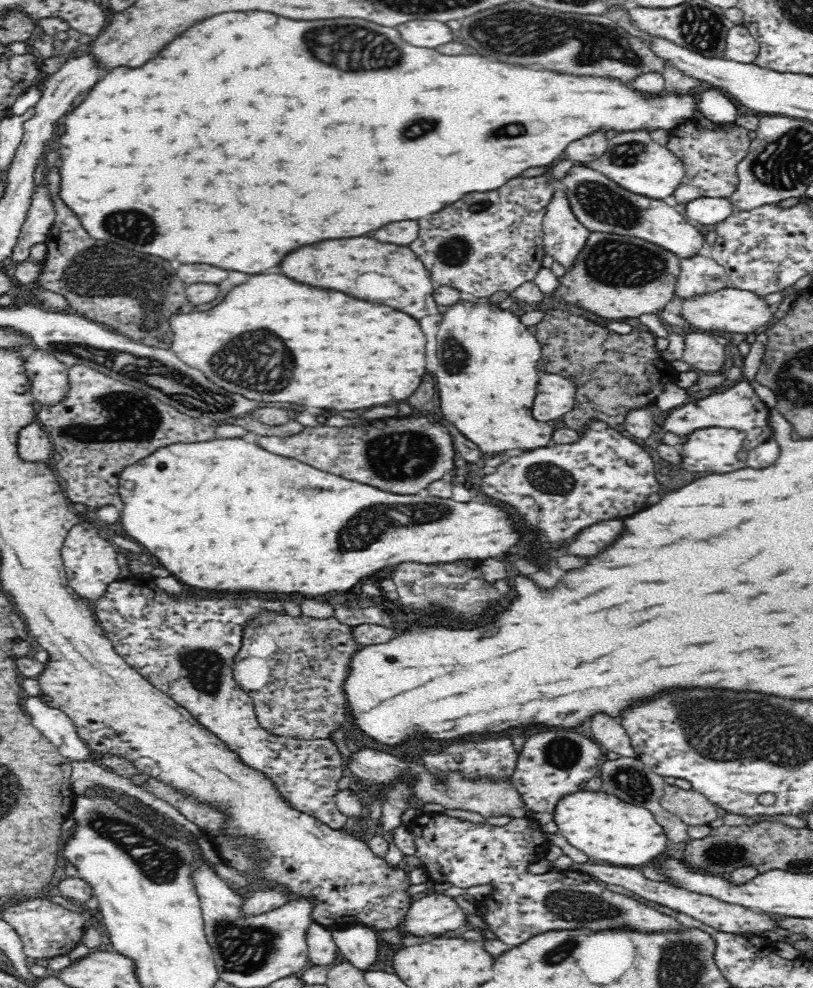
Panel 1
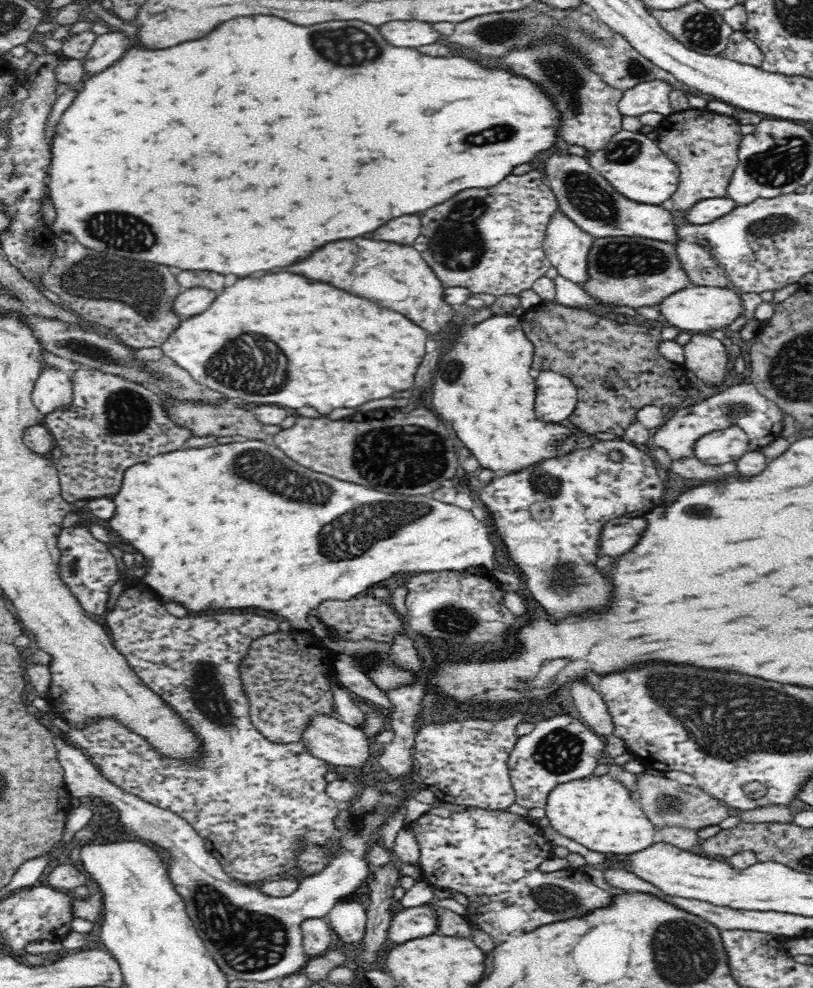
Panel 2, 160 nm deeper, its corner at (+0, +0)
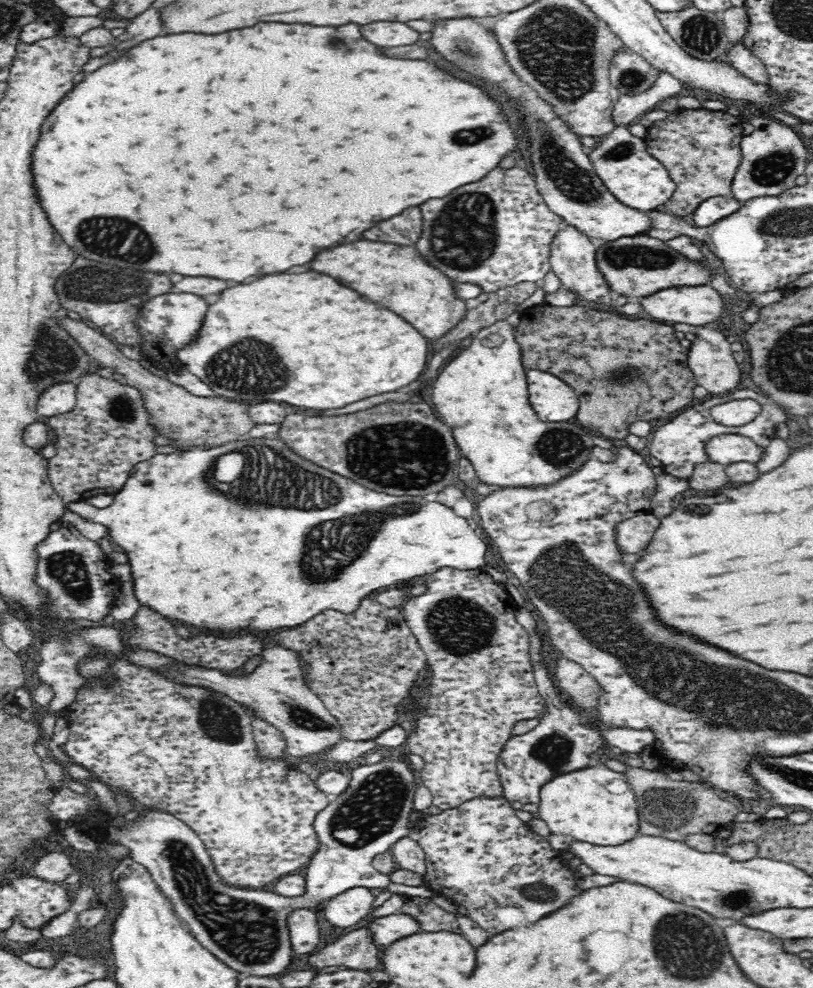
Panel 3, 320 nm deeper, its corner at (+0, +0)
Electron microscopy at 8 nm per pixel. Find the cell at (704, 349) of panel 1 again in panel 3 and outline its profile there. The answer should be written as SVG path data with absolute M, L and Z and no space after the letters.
M704 326L694 330L694 340L690 348L687 348L687 365L694 373L697 384L715 396L734 390L740 382L740 370L732 355L730 342L718 330Z

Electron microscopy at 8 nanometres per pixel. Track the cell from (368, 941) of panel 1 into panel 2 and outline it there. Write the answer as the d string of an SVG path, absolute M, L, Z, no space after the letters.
M347 897L338 901L328 914L330 926L338 934L340 942L350 948L358 948L366 938L366 905L349 902Z

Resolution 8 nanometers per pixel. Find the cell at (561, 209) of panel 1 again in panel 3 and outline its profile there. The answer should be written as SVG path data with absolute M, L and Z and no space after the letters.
M564 223L562 228L554 234L554 238L550 241L549 249L549 264L551 265L551 270L558 276L561 286L580 293L584 300L605 304L608 308L631 315L633 318L637 316L644 317L642 305L637 304L635 301L618 306L616 301L612 299L612 292L607 288L607 284L601 275L602 273L598 271L595 259L597 248L590 242L590 238L587 238L582 232Z

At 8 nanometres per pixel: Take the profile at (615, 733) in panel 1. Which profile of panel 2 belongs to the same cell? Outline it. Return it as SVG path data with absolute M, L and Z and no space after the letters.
M574 684L574 702L582 714L584 724L592 729L596 734L610 738L614 736L614 721L606 702L600 698L600 694L596 694L592 688L578 688L578 684Z

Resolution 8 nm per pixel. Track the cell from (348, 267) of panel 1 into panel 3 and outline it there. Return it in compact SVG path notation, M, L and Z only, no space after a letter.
M356 240L322 250L308 264L308 270L336 278L342 286L398 312L428 338L442 336L448 328L454 328L467 312L464 301L456 298L453 280L432 268L414 246Z

